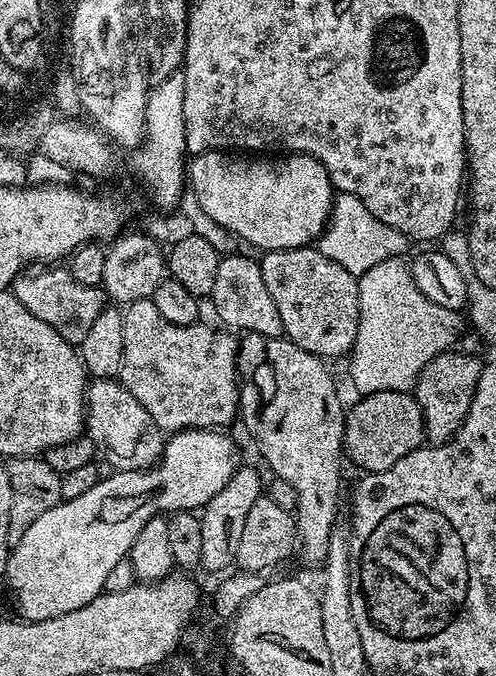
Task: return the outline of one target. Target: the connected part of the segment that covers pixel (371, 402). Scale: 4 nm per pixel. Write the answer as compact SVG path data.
M382 390L361 395L344 417L343 451L357 464L361 473L390 470L398 458L406 458L416 448L425 447L424 415L411 391Z

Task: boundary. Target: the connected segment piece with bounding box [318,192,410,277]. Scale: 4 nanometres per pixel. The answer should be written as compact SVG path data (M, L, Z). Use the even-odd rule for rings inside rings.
M342 192L332 201L332 215L328 218L328 227L319 238L318 247L322 254L326 254L326 258L338 262L342 270L351 276L360 277L386 259L403 257L404 251L410 247L410 241L398 230L378 222L378 218L374 218L374 214L370 214L370 210L366 210L366 206L354 198L354 194Z

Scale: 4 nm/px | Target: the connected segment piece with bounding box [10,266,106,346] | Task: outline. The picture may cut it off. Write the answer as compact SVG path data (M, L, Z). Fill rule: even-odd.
M48 266L33 272L36 272L33 276L21 274L16 277L10 289L12 295L26 306L26 310L30 310L30 314L34 314L34 318L42 318L42 322L58 330L68 344L78 346L82 338L86 338L94 318L98 318L106 306L103 287L82 286L64 266Z

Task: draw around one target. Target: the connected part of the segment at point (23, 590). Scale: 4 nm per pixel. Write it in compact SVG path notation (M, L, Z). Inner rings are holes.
M186 428L169 435L155 466L139 472L113 471L112 475L101 478L92 489L86 490L86 494L61 500L46 510L46 514L37 518L30 530L22 534L19 542L11 545L6 570L2 573L2 580L8 583L12 600L20 611L17 612L19 619L58 618L58 614L70 614L78 610L78 606L86 606L86 602L104 591L110 570L114 570L114 566L118 566L118 562L131 553L134 538L138 538L138 530L142 530L150 518L157 514L203 509L241 467L240 452L228 434L224 430Z

